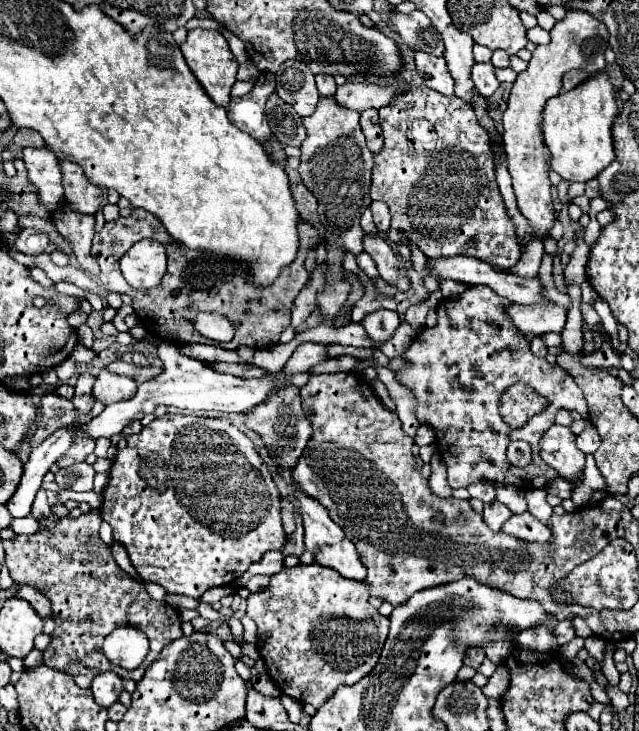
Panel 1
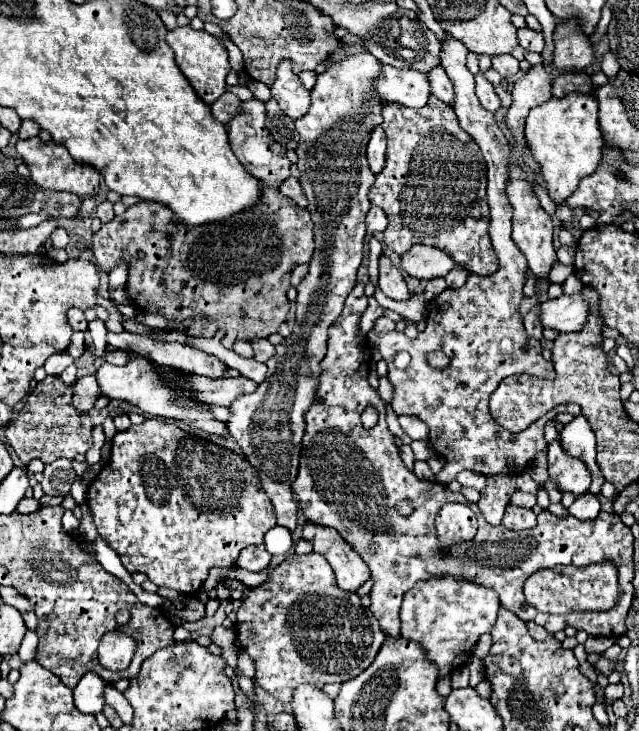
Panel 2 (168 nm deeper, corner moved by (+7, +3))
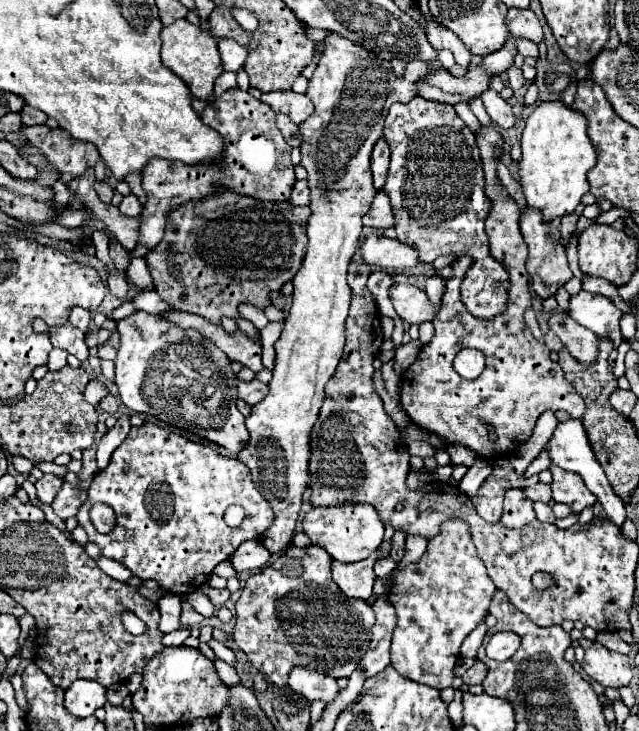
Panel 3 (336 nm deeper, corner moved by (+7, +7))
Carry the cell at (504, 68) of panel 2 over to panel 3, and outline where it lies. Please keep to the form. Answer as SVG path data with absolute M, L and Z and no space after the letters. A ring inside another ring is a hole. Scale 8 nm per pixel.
M510 66L508 70L506 70L506 76L508 76L508 82L510 82L510 86L512 86L512 90L516 90L516 88L520 88L522 84L524 84L524 76L522 76L522 70L518 68L518 66Z

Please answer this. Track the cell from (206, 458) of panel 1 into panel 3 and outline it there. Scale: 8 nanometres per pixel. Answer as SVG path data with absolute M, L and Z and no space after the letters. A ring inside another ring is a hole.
M146 422L140 428L132 426L126 440L114 450L110 464L94 474L88 488L88 502L84 502L76 514L78 524L88 532L88 538L96 542L106 558L122 562L134 576L144 580L156 580L162 590L172 594L190 594L204 586L222 560L228 560L232 552L246 540L260 538L274 522L270 502L254 486L248 468L236 458L218 454L214 448L202 442L192 442L180 434L166 432L154 422ZM94 502L104 502L116 512L116 526L108 534L100 534L90 522L90 508ZM230 504L240 504L246 512L240 526L230 528L224 522L224 512Z

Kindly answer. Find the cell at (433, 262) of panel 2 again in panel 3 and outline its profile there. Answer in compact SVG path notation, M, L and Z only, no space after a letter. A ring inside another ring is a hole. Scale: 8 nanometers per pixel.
M370 234L362 244L362 258L370 266L384 270L412 270L422 264L416 248L402 244L400 240Z

